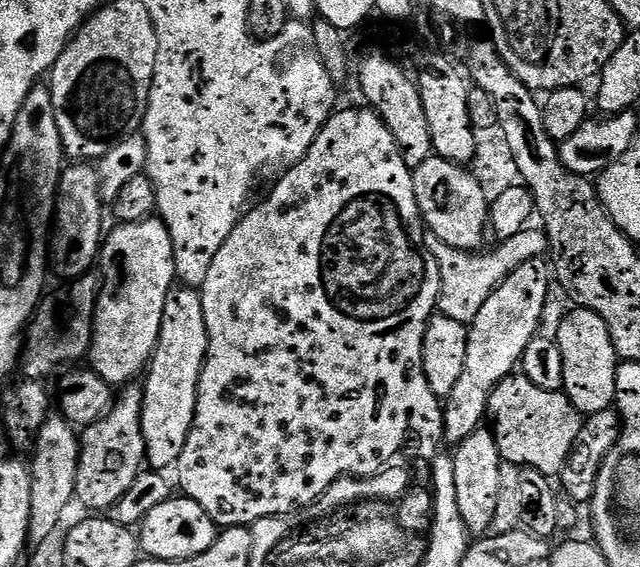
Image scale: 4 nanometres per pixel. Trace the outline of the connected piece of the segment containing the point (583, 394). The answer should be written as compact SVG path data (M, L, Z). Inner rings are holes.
M588 310L578 311L578 316L569 320L569 328L561 324L557 328L555 341L559 350L567 358L562 362L564 393L582 414L602 412L613 408L617 399L617 366L619 357L607 322L599 314Z

